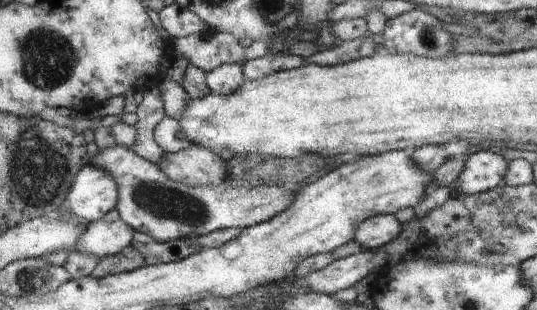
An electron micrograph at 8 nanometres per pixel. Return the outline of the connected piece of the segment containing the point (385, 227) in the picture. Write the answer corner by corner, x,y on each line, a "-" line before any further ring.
376,215
358,226
350,241
362,250
376,250
393,241
401,230
402,224
395,215

